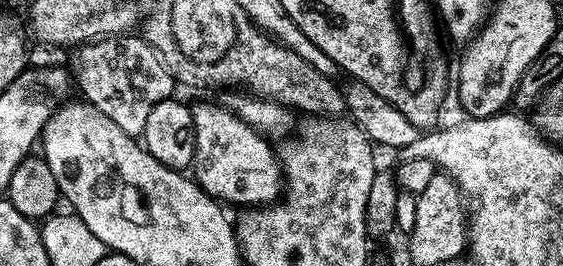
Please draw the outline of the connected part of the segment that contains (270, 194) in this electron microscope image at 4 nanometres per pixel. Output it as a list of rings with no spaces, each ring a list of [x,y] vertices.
[[[202,102],[193,107],[194,181],[211,198],[223,203],[235,202],[238,208],[269,206],[279,201],[284,194],[284,179],[275,147],[270,147],[271,143],[240,116],[214,102]]]

